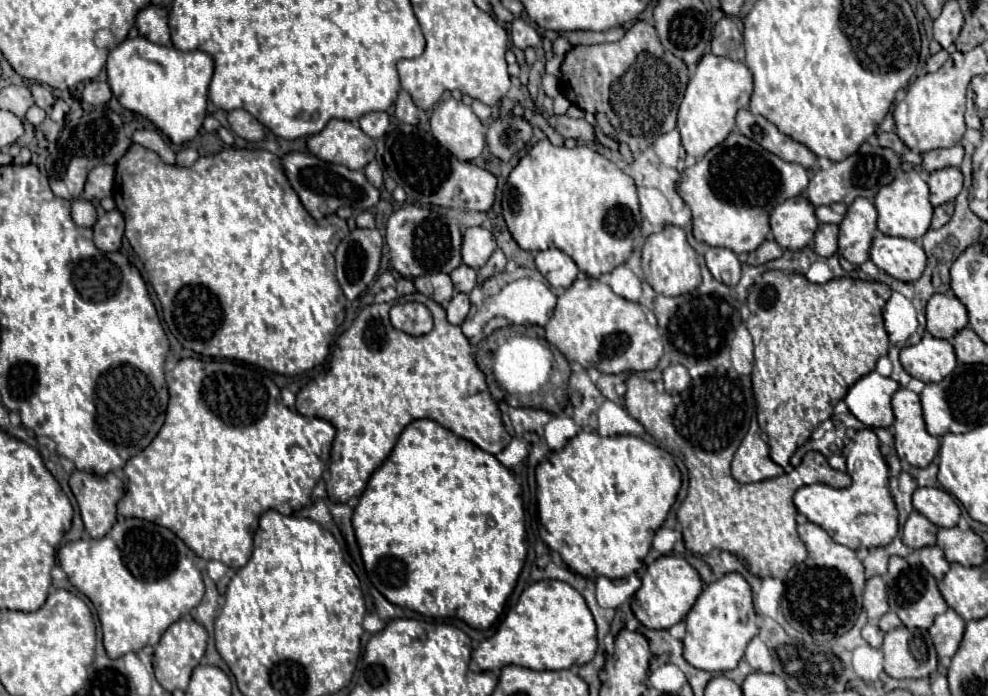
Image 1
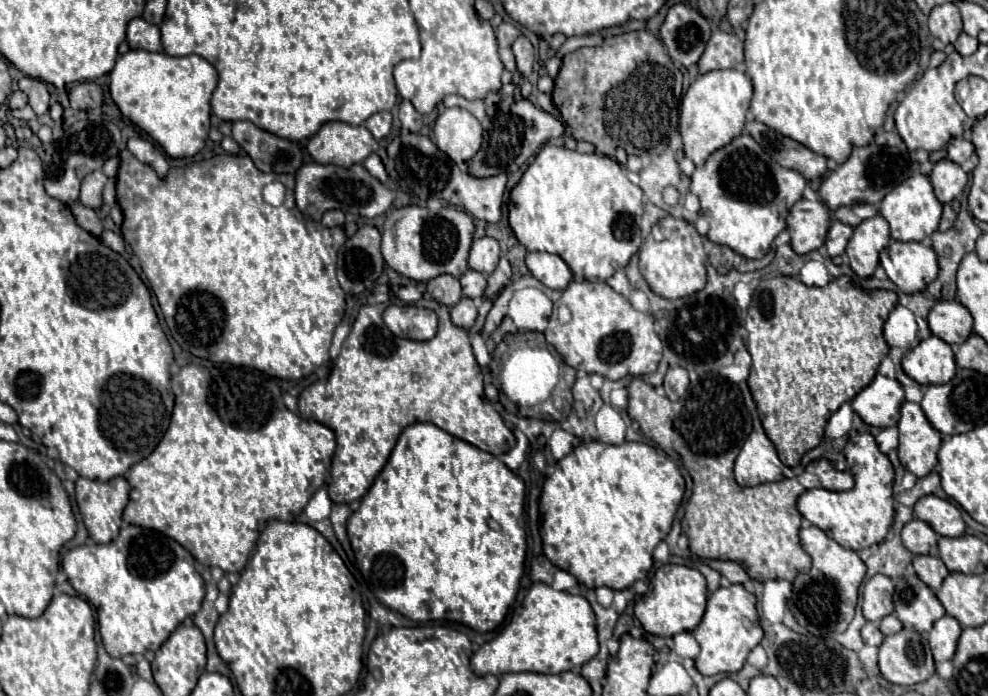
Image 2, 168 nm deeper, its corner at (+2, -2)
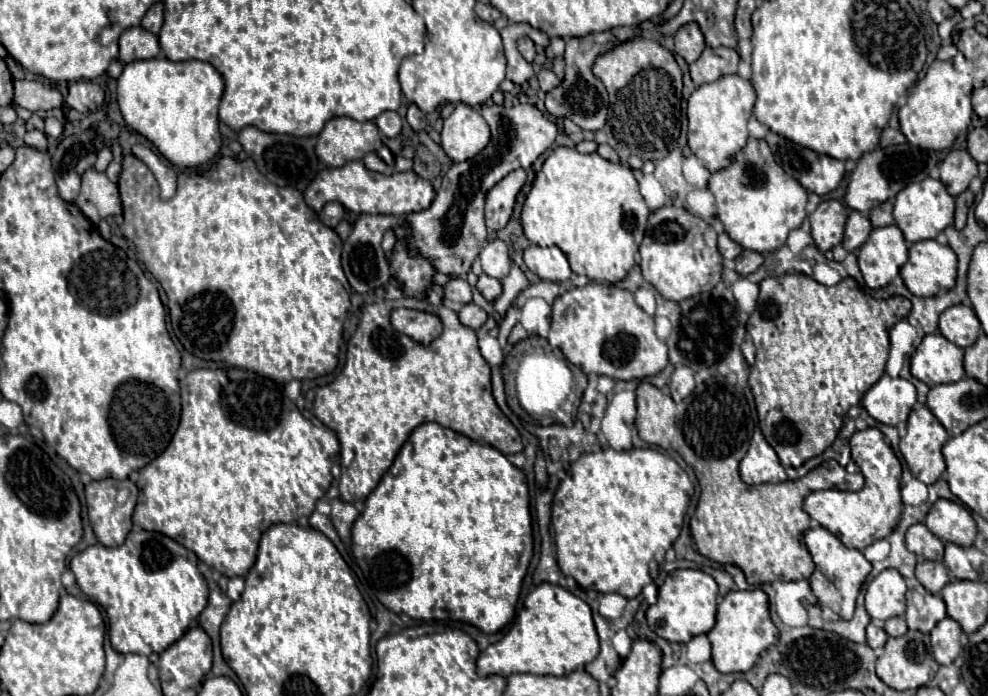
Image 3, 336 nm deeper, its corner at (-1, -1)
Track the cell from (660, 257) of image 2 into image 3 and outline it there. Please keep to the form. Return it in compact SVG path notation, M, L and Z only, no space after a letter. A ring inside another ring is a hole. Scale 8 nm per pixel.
M664 205L656 211L652 211L650 219L648 219L648 227L646 227L646 235L644 241L640 243L640 269L642 275L648 283L654 285L654 289L670 301L684 301L688 297L700 295L710 291L722 275L722 255L716 249L716 231L704 223L700 217L688 213L684 207L676 207L676 205Z

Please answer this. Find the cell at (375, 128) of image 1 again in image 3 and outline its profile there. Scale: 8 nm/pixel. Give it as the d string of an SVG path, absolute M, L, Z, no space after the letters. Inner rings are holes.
M384 111L378 119L376 119L378 129L386 135L386 137L396 137L402 129L402 119L396 111Z

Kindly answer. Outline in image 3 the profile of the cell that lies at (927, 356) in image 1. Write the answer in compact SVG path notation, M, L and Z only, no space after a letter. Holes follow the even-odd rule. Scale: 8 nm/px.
M930 333L916 347L916 353L910 359L910 369L912 375L928 387L954 383L964 377L962 357L964 351L958 345L950 343L940 333Z

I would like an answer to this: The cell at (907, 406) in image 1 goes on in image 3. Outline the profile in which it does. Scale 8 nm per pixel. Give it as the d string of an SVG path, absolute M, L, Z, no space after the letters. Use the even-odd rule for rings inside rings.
M916 407L908 417L908 433L900 439L900 451L916 479L932 485L946 469L942 445L948 433L928 407Z

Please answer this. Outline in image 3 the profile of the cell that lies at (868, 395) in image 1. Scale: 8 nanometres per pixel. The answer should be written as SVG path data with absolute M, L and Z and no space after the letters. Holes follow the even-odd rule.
M884 373L862 399L864 409L880 423L898 425L900 419L906 421L908 413L916 403L916 387L902 379Z

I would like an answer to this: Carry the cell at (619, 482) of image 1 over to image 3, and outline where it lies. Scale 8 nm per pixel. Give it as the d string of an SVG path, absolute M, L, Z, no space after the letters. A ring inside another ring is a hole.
M608 447L606 451L598 451L598 453L582 453L580 459L572 463L570 475L560 483L560 487L556 489L552 501L552 525L554 525L554 531L556 531L556 559L558 559L560 569L564 571L564 575L574 577L576 583L582 585L584 589L592 589L592 591L598 591L598 593L618 593L618 595L622 595L626 599L638 597L642 593L642 589L658 577L660 563L664 561L666 551L672 547L672 543L680 535L680 529L682 529L682 523L684 523L684 515L686 515L688 503L690 503L688 489L692 489L692 481L690 481L688 473L663 450L650 448L614 451L614 449Z

